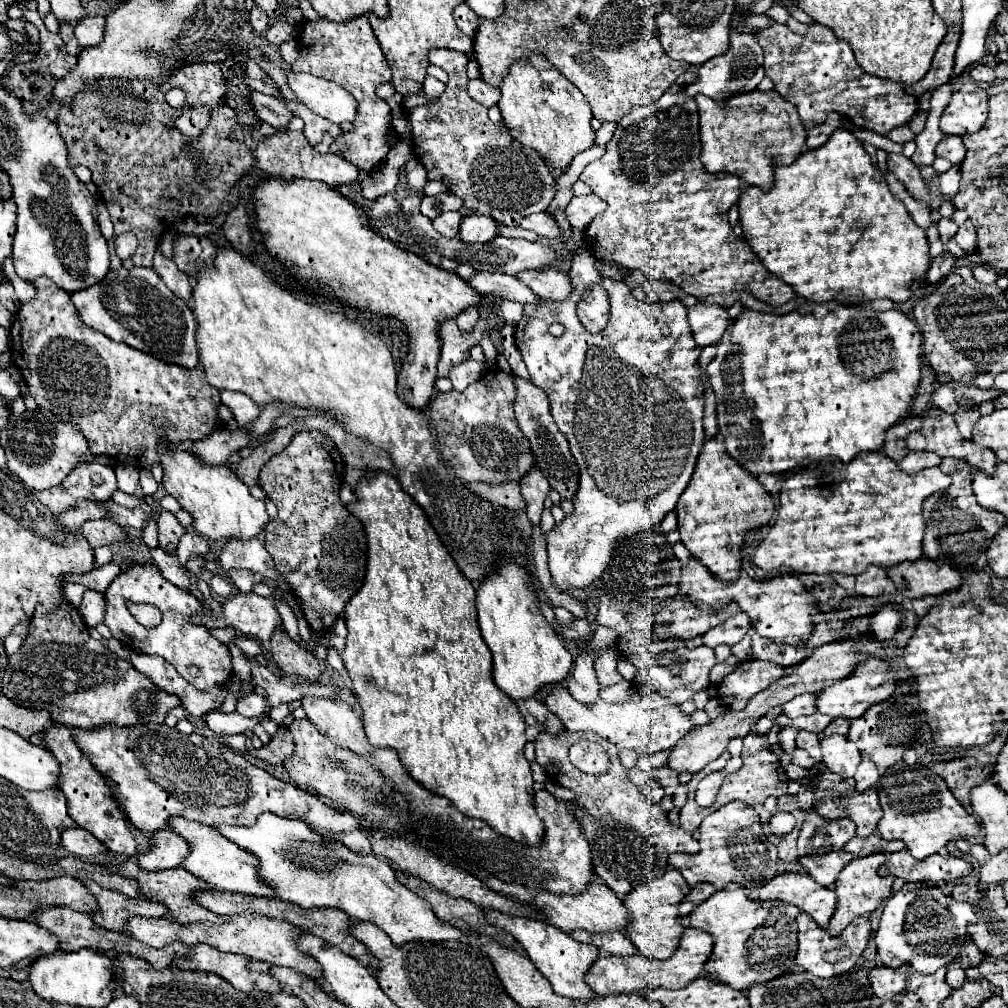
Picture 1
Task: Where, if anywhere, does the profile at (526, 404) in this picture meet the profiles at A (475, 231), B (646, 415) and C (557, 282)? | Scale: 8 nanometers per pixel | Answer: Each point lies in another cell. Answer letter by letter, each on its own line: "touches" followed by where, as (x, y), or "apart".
A: apart
B: touches (559, 430)
C: apart

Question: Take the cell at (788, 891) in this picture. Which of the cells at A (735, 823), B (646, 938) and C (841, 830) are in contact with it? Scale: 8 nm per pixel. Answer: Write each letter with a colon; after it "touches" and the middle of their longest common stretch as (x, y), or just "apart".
A: touches (760, 884)
B: apart
C: touches (816, 881)

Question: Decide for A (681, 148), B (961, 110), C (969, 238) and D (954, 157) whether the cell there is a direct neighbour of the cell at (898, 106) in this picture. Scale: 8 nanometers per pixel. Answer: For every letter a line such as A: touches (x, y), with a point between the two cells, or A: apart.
A: apart
B: apart
C: apart
D: apart

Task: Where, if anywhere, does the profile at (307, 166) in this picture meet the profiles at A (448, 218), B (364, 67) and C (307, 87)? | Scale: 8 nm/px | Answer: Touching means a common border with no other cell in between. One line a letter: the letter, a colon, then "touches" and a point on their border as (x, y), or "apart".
A: apart
B: touches (344, 159)
C: apart

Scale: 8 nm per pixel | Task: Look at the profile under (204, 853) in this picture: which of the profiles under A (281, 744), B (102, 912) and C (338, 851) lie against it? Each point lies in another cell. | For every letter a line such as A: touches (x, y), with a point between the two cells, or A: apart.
A: apart
B: apart
C: touches (248, 853)

